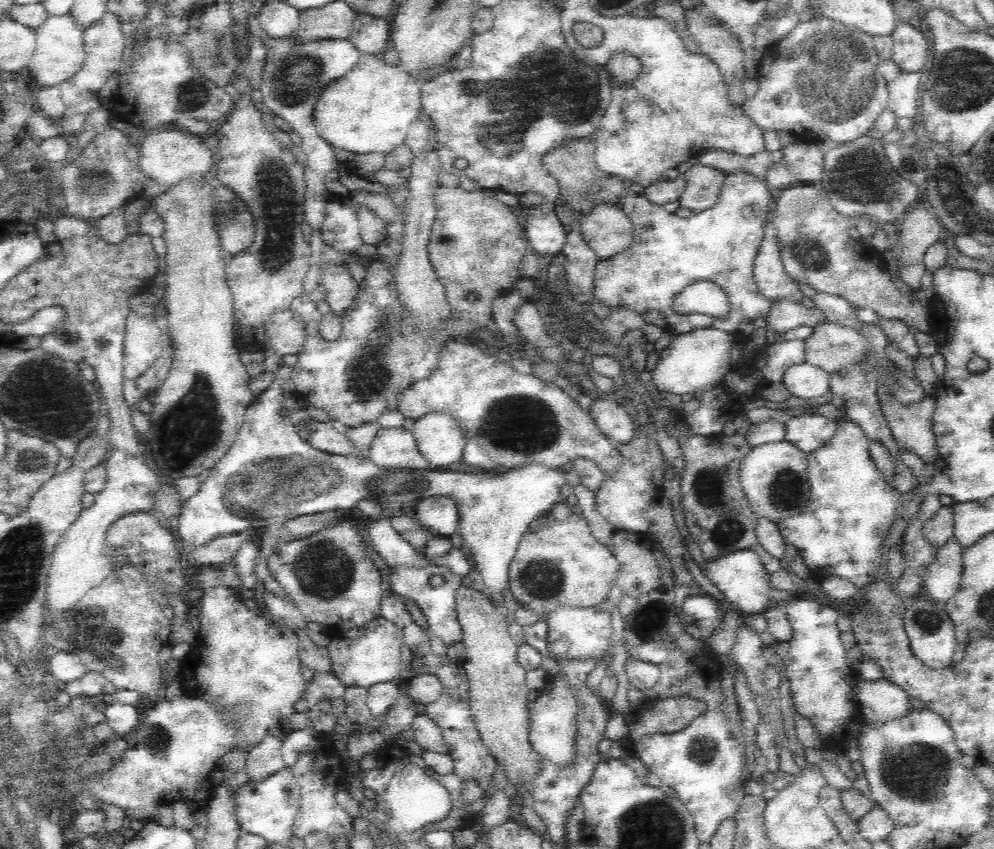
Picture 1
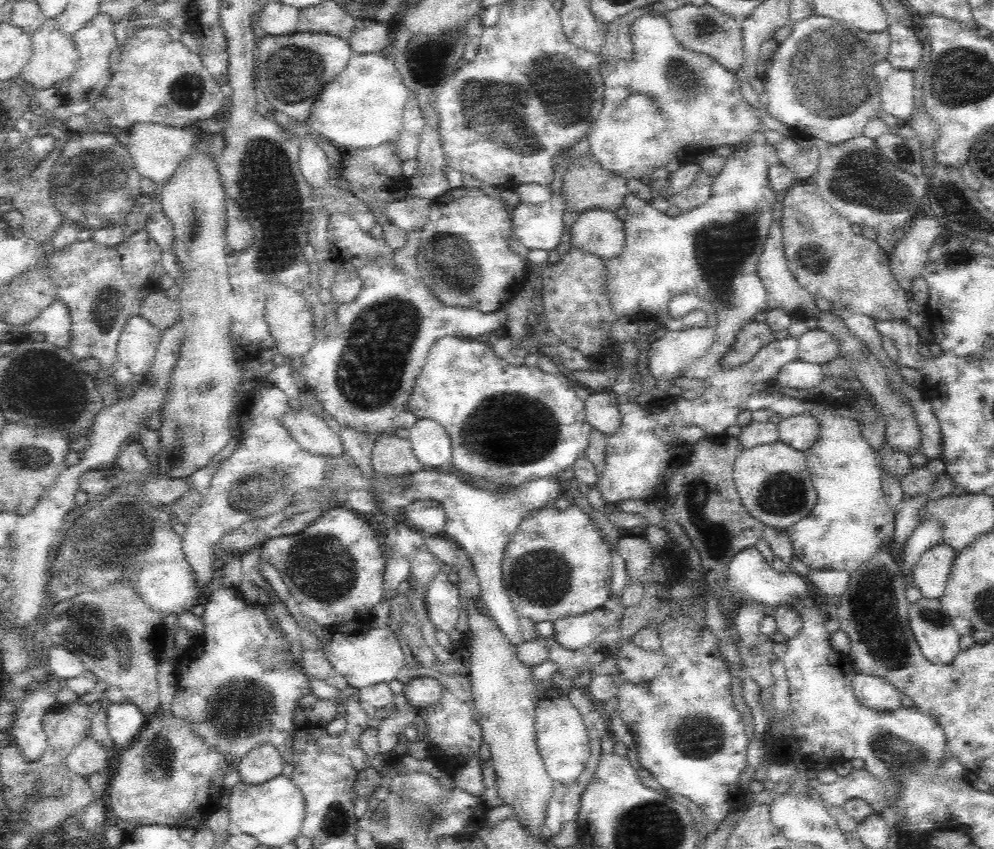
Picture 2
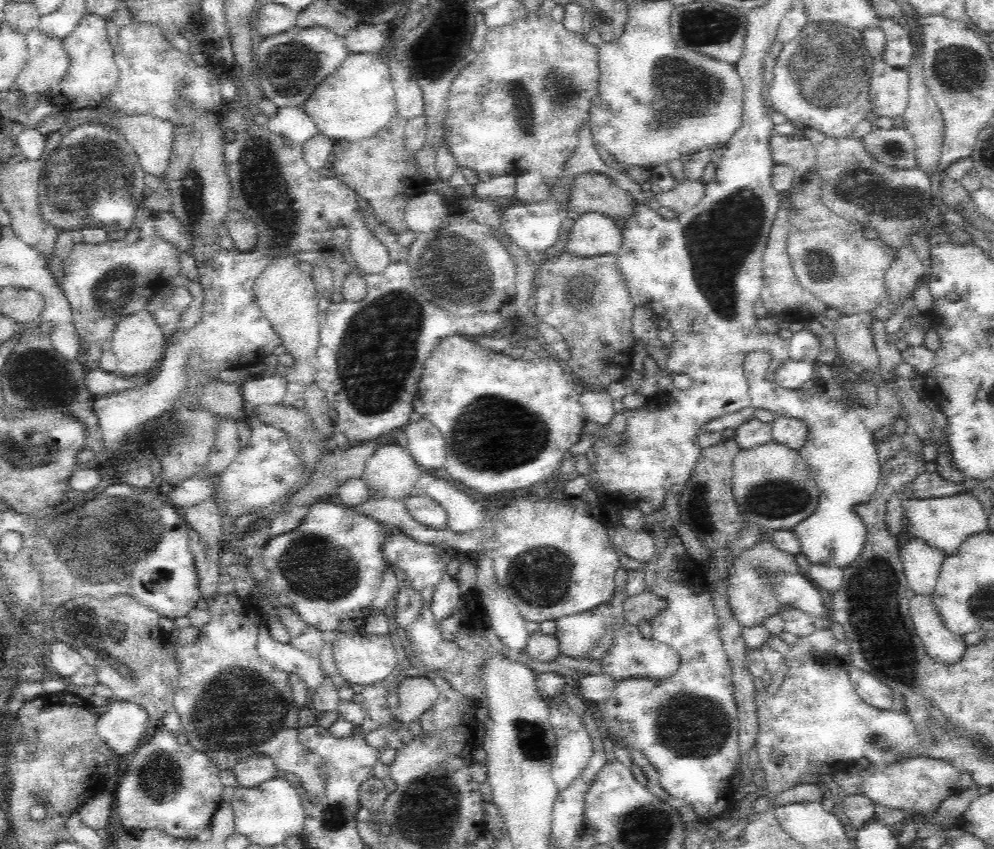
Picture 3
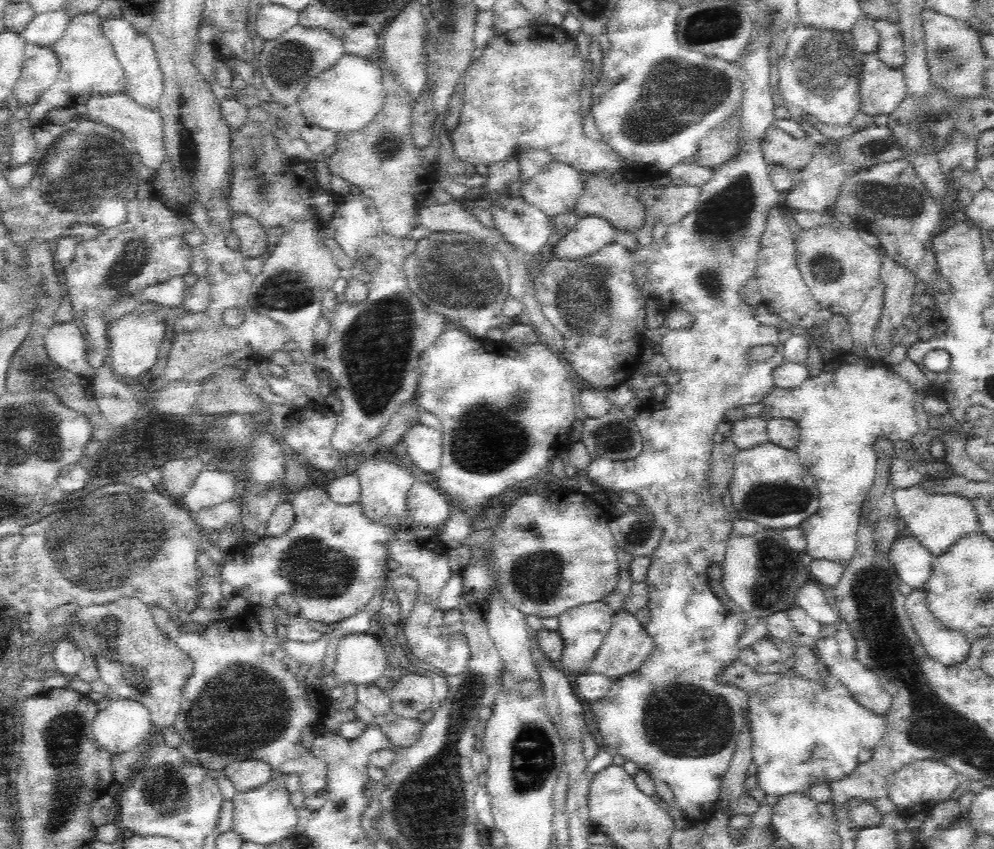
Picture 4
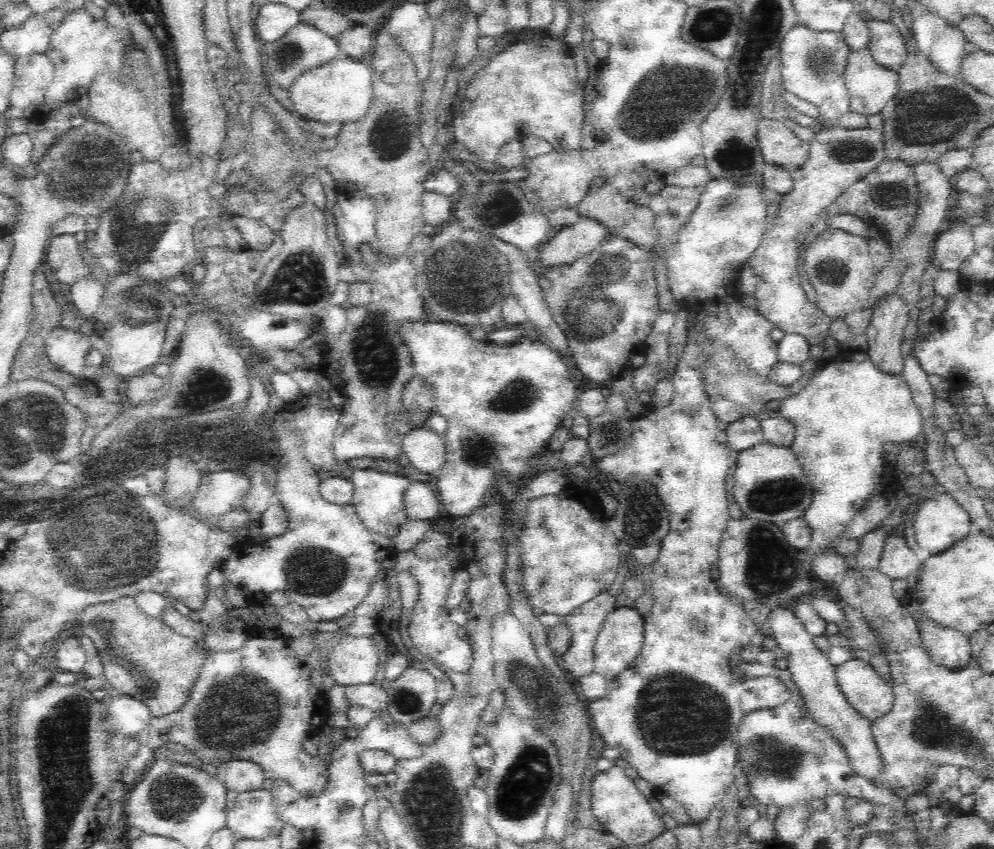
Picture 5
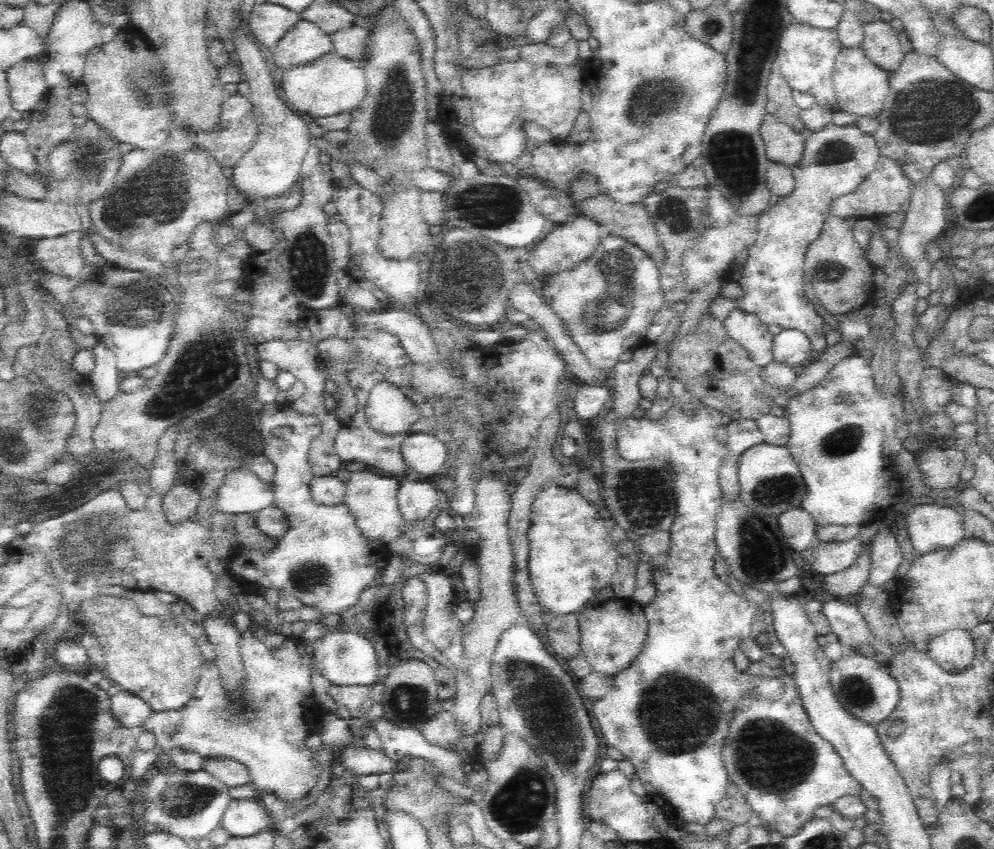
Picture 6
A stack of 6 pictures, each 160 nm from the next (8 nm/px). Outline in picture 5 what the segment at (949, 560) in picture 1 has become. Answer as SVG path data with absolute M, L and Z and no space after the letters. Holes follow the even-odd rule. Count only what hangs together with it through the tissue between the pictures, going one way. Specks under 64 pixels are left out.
M887 534L882 548L882 558L878 568L892 580L908 578L920 570L921 561L914 554L914 548L906 545L902 537Z

